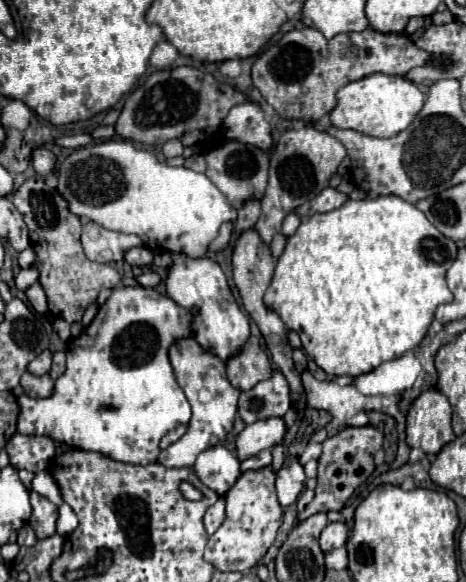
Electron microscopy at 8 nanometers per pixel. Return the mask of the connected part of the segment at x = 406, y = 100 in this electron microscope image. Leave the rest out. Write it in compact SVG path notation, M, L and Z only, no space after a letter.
M374 73L360 81L352 81L338 91L338 105L330 113L332 125L338 129L354 129L370 137L394 137L404 131L424 105L424 93L406 77Z

